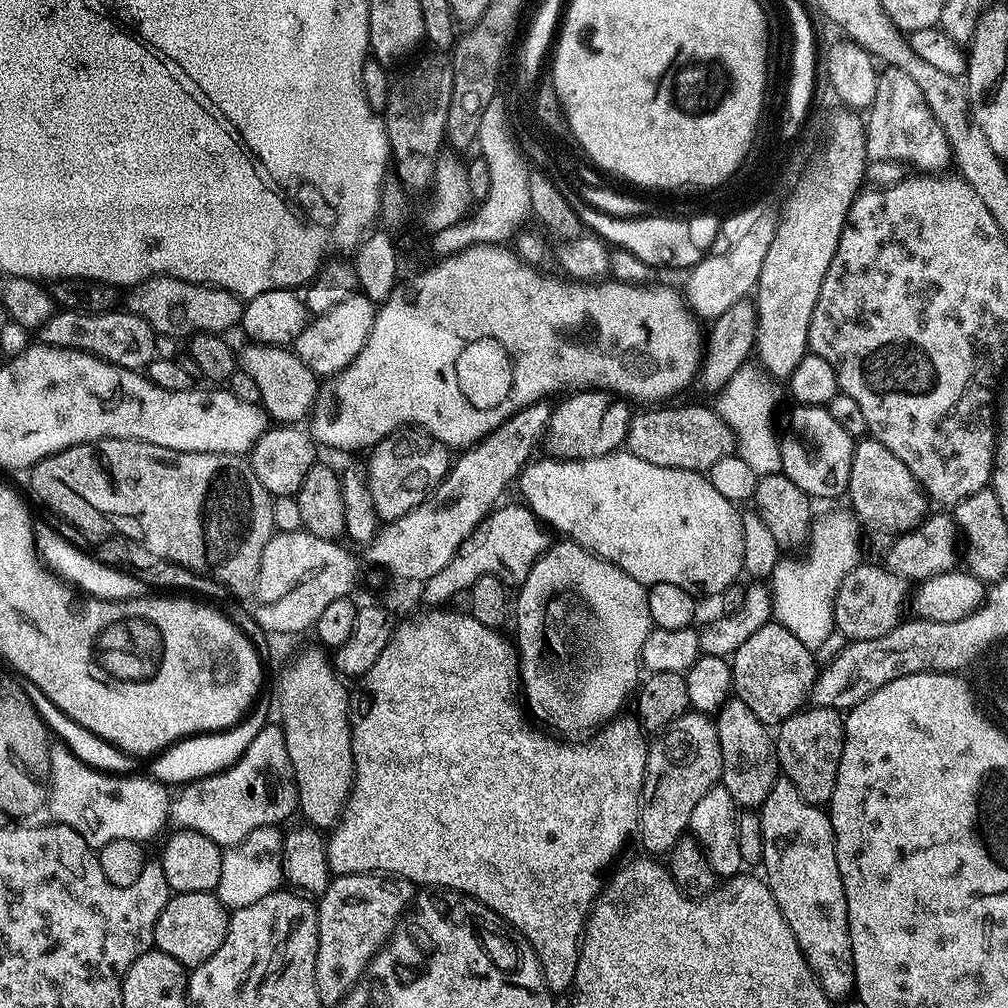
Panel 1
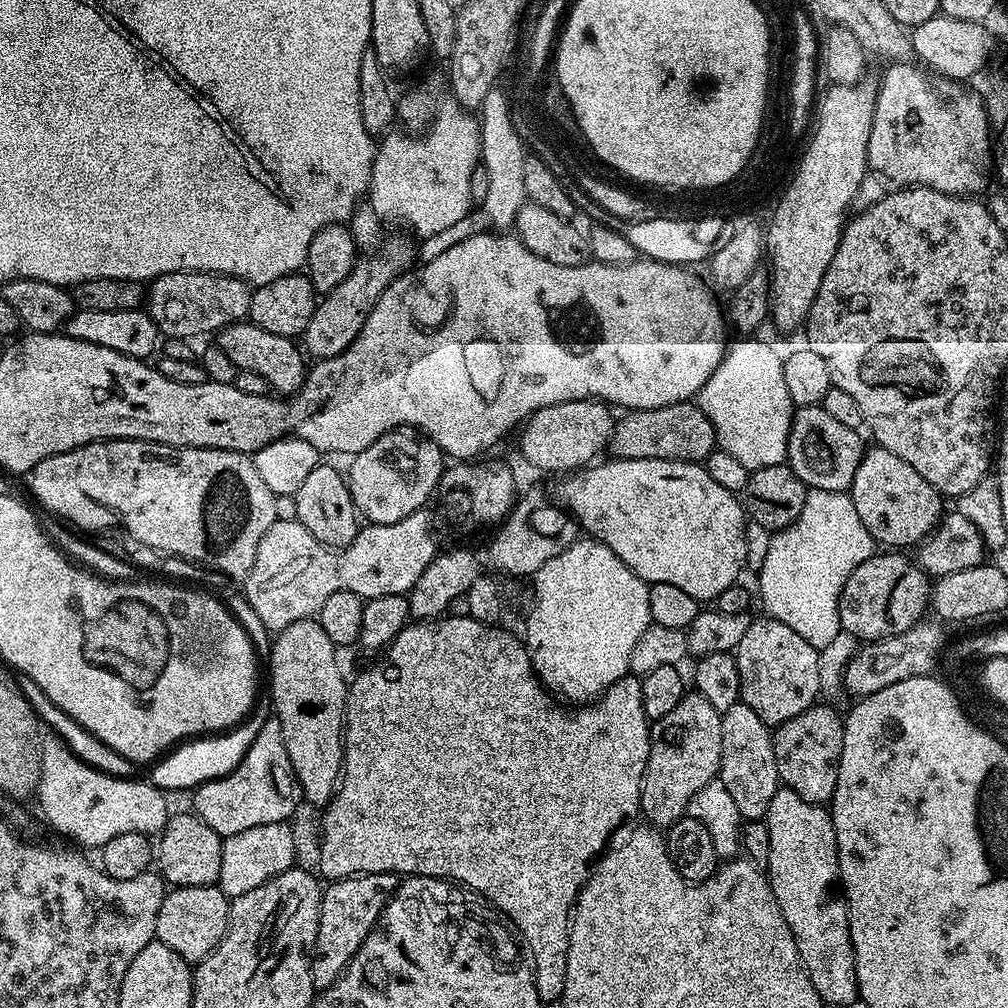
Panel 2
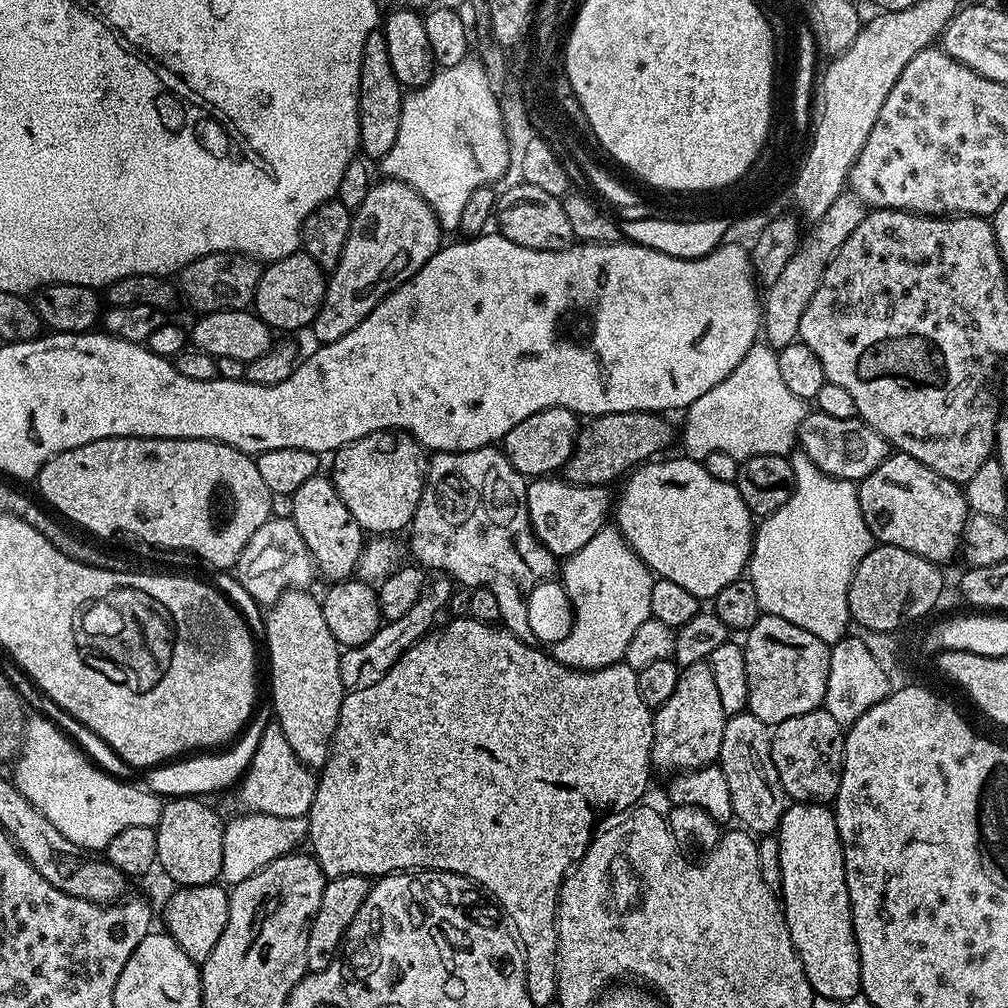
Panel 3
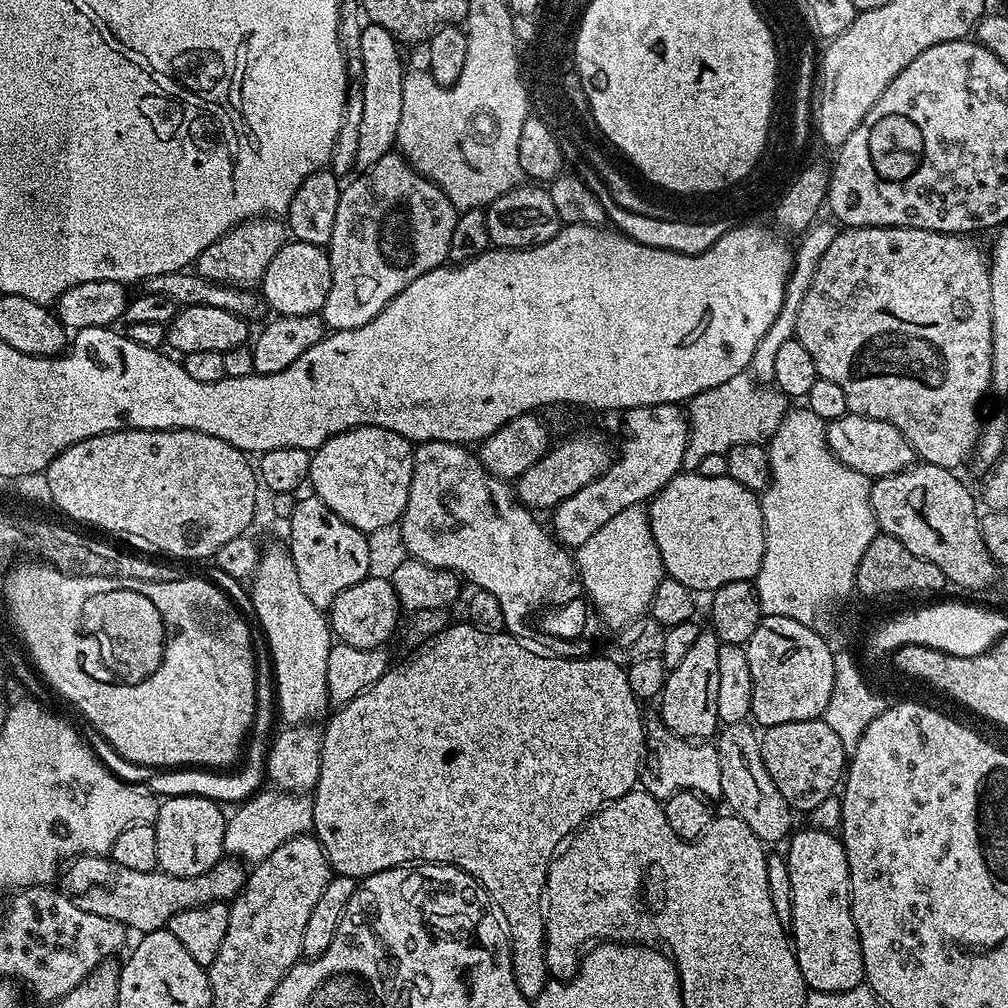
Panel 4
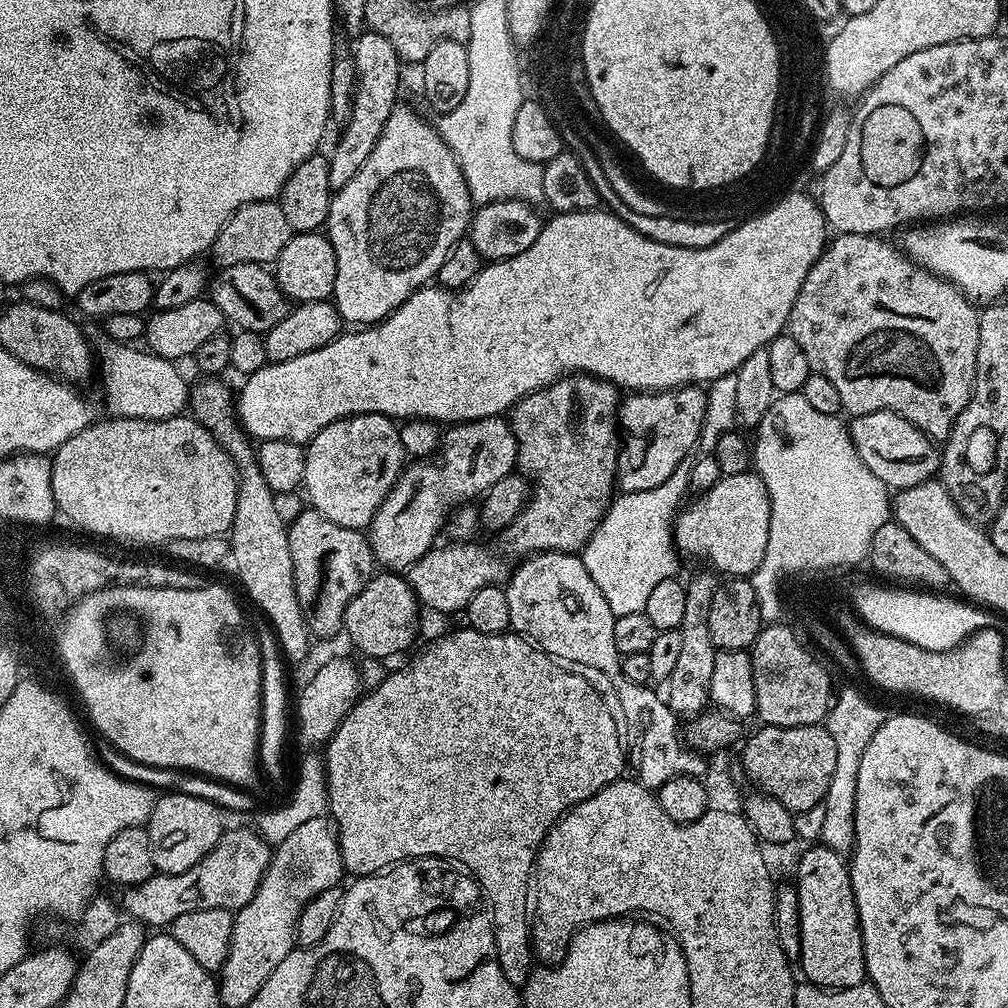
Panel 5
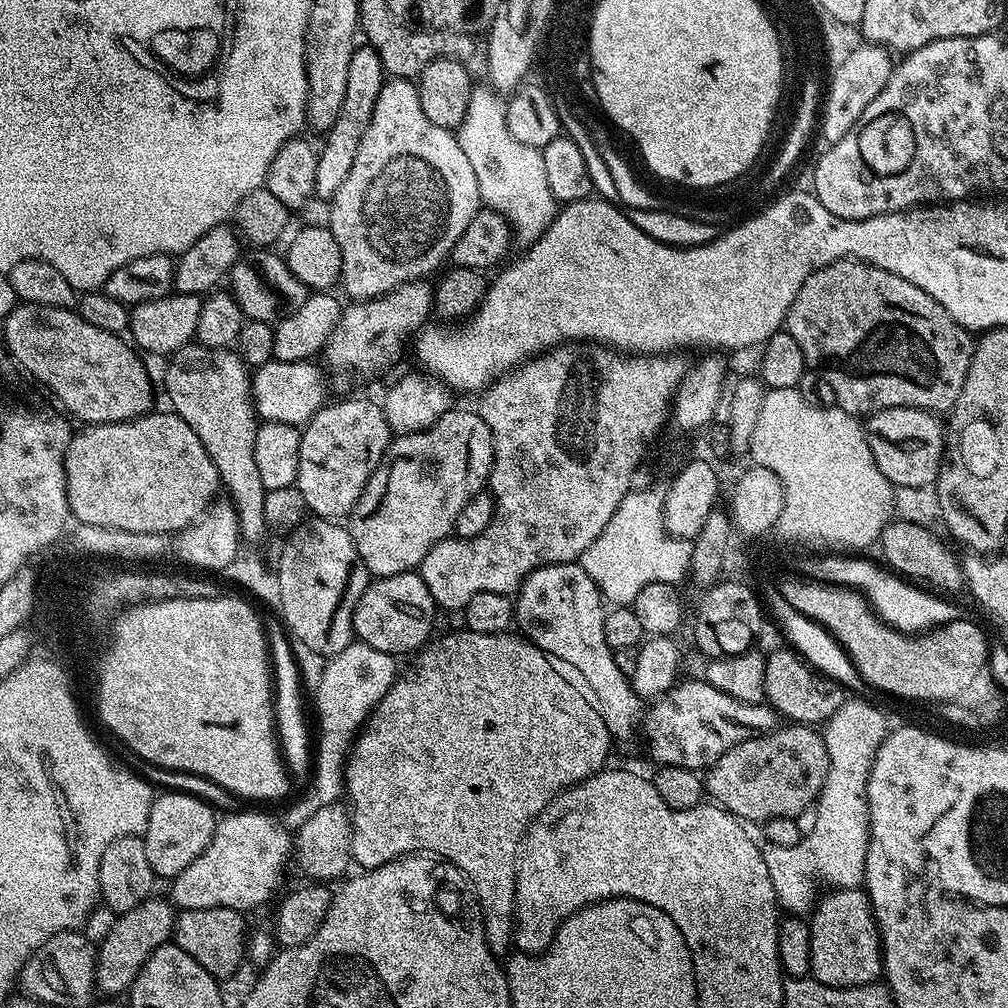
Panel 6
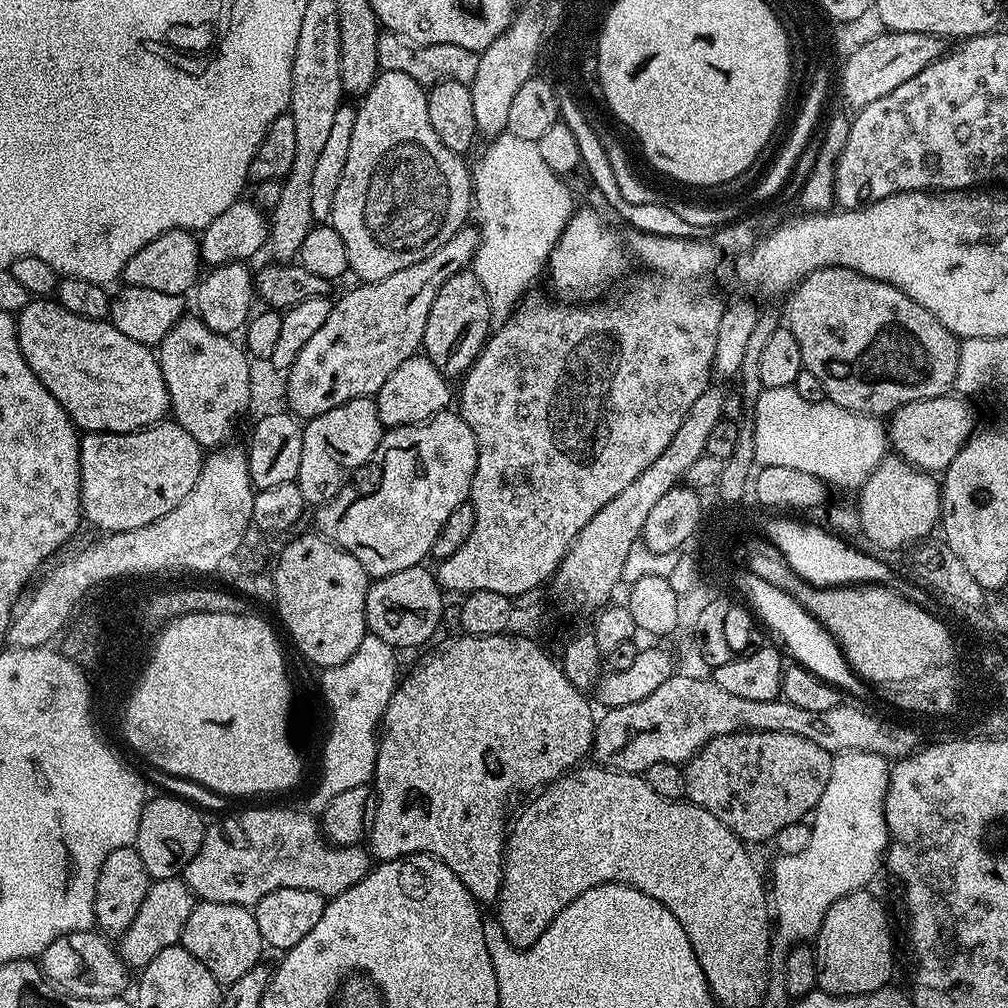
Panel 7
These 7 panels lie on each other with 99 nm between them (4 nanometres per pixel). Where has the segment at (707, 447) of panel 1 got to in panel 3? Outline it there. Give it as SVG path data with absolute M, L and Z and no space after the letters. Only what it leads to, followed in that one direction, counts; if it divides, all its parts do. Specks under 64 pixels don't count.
M611 412L589 419L576 438L572 457L564 464L563 479L581 486L608 486L611 480L619 481L641 464L659 457L663 448L671 446L672 428L664 420L667 419L663 415L654 412Z

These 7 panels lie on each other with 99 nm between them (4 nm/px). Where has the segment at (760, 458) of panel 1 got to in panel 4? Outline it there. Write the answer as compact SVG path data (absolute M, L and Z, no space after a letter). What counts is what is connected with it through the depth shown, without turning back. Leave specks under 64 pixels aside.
M746 372L692 397L686 410L688 442L683 469L697 471L706 454L726 454L736 445L761 444L770 440L788 411L786 403L787 397L779 389L758 383Z

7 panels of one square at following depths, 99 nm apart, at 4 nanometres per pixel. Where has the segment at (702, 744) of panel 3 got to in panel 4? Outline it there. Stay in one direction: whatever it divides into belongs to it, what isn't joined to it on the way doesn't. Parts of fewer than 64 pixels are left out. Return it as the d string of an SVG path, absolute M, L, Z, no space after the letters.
M706 630L694 640L690 651L677 667L669 669L667 681L658 698L659 719L676 736L702 740L715 735L719 727L718 704L718 650L721 643L715 632Z

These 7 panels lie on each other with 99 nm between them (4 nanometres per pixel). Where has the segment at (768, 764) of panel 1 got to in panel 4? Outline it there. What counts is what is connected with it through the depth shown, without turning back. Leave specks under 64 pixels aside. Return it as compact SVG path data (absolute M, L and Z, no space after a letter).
M749 723L725 725L717 735L715 746L718 762L721 763L721 797L731 807L731 813L746 822L761 843L783 843L793 831L794 810L774 785L762 762L759 735L749 727Z

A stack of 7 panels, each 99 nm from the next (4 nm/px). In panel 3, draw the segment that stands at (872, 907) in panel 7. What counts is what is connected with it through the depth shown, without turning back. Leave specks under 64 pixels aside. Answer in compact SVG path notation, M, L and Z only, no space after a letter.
M792 802L781 816L778 829L780 837L780 865L782 878L778 885L786 926L790 930L792 945L804 967L813 993L831 1000L849 1000L861 995L860 955L854 934L850 894L846 886L844 851L836 829L836 818L831 807L820 802Z

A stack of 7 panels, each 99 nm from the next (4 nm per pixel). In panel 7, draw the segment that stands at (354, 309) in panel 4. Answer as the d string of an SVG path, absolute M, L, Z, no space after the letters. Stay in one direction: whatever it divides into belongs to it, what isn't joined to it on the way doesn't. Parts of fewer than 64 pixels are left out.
M381 71L367 93L362 96L356 108L354 118L354 135L350 137L350 154L346 158L346 166L342 170L342 178L338 178L338 190L334 190L334 206L330 217L330 227L338 230L338 238L342 238L346 245L346 258L351 275L356 275L357 281L373 284L382 278L390 278L390 274L398 274L398 270L406 270L406 266L414 266L414 262L422 262L422 258L430 258L434 250L438 250L455 234L459 228L465 227L468 211L474 208L474 189L472 186L472 172L464 165L465 157L459 152L450 150L442 138L430 126L430 114L428 113L427 91L414 78L406 78L406 74Z

